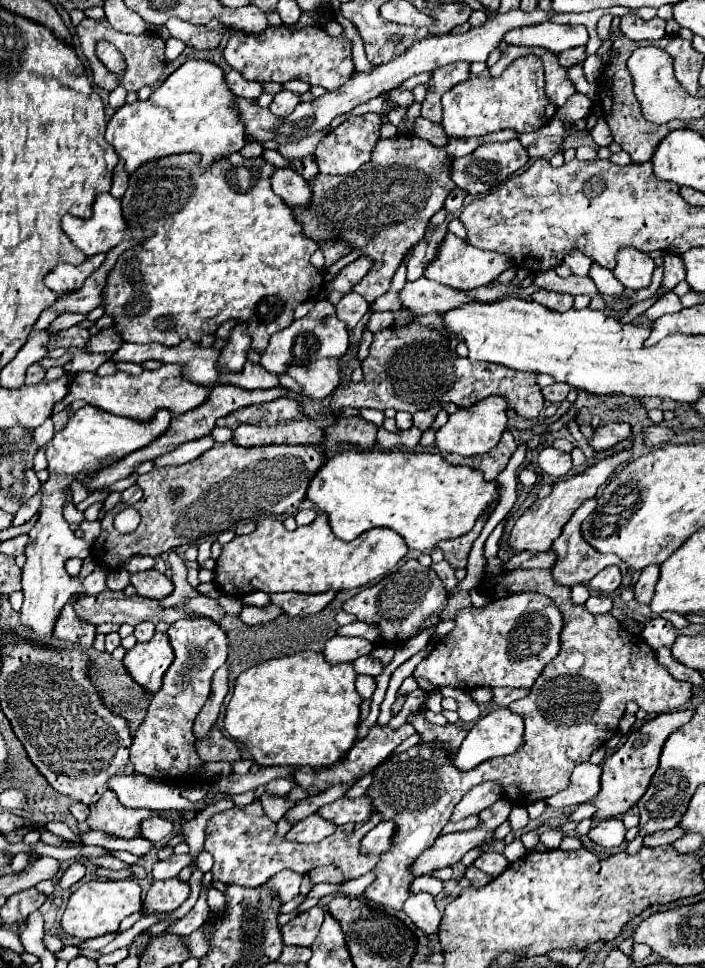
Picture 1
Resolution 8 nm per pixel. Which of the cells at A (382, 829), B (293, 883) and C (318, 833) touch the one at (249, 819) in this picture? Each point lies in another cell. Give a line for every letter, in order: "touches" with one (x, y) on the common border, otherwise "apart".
A: touches (363, 837)
B: touches (284, 869)
C: touches (309, 843)

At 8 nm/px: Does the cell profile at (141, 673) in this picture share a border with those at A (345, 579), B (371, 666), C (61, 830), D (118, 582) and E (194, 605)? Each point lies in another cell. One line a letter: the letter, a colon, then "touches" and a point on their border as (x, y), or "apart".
A: apart
B: apart
C: apart
D: apart
E: apart

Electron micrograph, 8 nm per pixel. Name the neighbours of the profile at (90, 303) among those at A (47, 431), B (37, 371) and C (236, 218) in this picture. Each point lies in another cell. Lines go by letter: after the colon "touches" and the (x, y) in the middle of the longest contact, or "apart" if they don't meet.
A: apart
B: apart
C: touches (113, 267)

